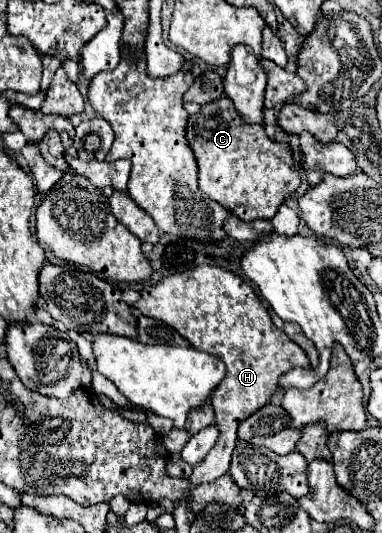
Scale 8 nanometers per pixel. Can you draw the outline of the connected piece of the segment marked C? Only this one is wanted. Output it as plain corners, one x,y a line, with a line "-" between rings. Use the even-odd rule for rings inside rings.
230,98
210,102
198,114
190,116
186,136
198,160
200,190
240,220
270,220
278,206
300,186
300,174
294,166
290,146
270,140
262,124
244,122

